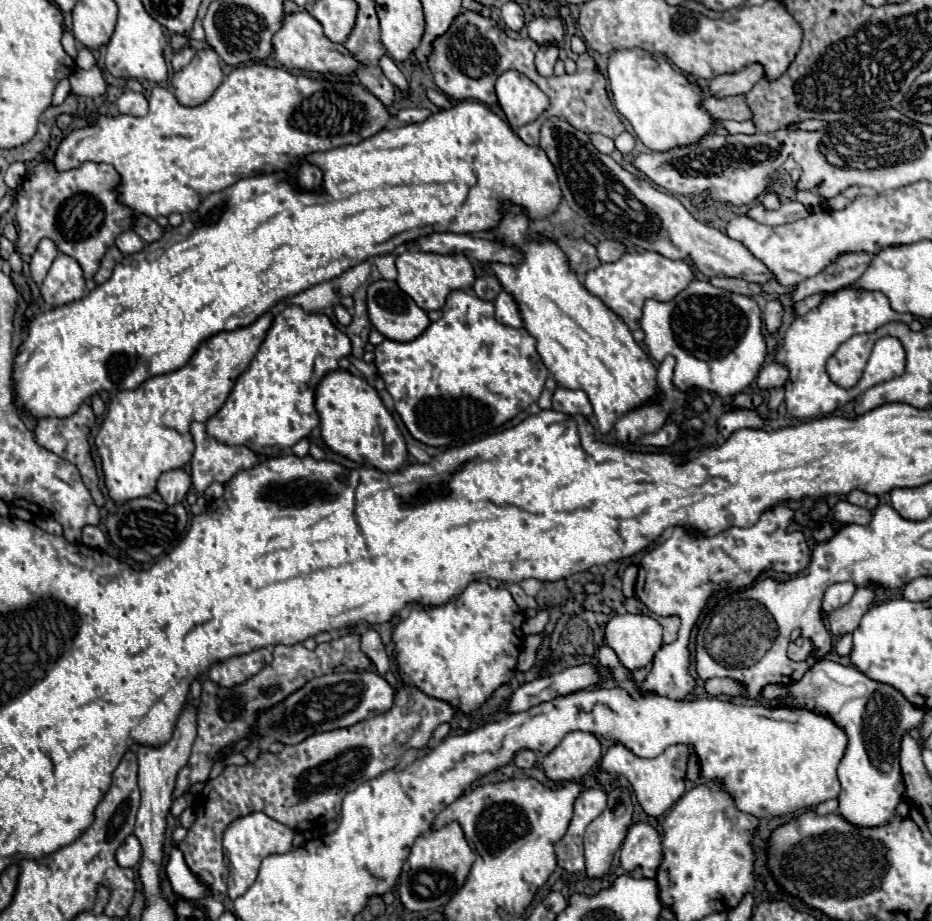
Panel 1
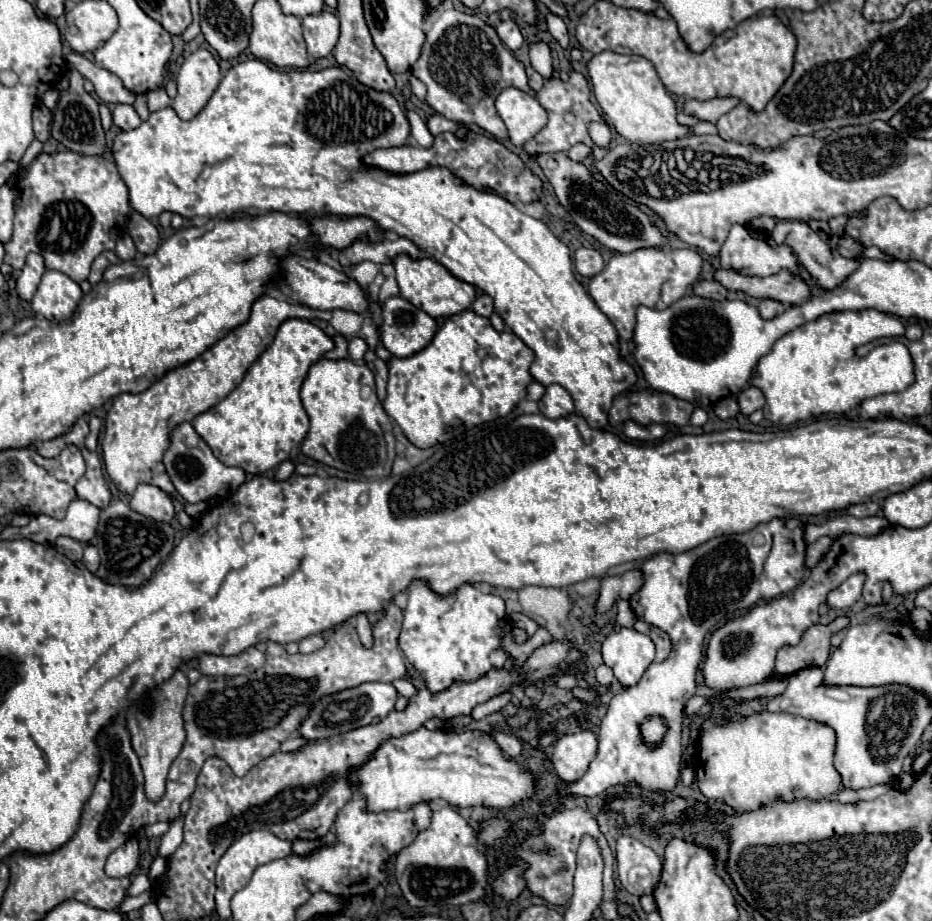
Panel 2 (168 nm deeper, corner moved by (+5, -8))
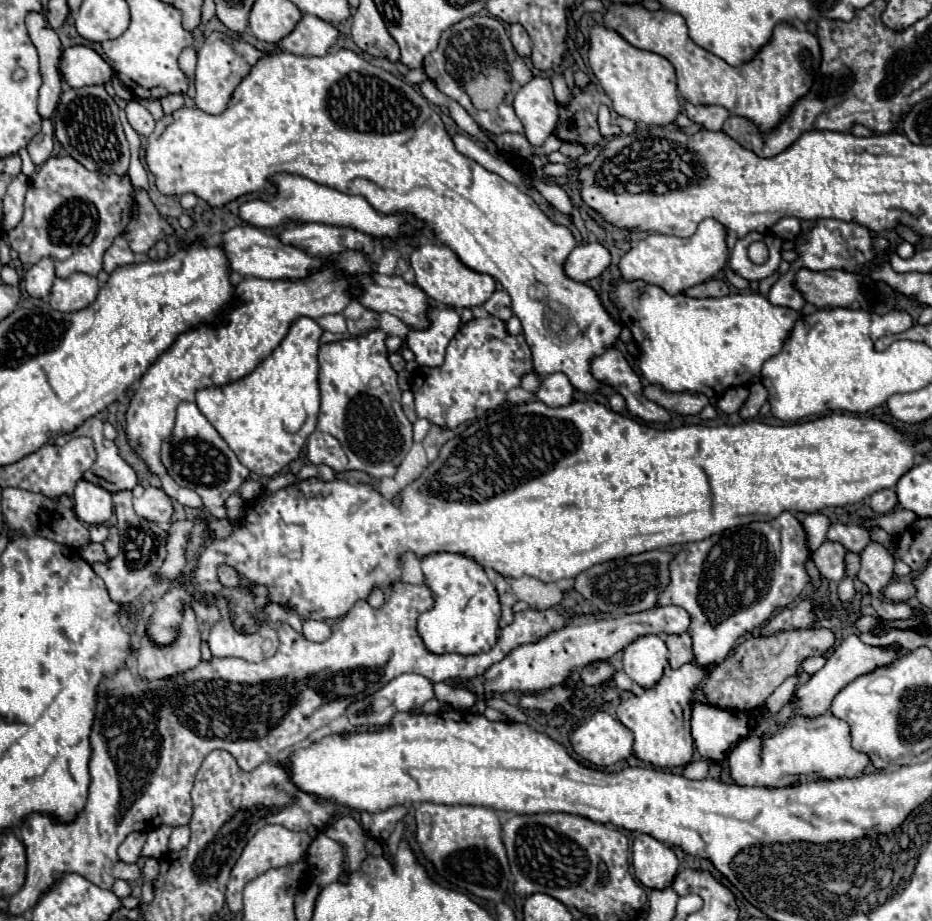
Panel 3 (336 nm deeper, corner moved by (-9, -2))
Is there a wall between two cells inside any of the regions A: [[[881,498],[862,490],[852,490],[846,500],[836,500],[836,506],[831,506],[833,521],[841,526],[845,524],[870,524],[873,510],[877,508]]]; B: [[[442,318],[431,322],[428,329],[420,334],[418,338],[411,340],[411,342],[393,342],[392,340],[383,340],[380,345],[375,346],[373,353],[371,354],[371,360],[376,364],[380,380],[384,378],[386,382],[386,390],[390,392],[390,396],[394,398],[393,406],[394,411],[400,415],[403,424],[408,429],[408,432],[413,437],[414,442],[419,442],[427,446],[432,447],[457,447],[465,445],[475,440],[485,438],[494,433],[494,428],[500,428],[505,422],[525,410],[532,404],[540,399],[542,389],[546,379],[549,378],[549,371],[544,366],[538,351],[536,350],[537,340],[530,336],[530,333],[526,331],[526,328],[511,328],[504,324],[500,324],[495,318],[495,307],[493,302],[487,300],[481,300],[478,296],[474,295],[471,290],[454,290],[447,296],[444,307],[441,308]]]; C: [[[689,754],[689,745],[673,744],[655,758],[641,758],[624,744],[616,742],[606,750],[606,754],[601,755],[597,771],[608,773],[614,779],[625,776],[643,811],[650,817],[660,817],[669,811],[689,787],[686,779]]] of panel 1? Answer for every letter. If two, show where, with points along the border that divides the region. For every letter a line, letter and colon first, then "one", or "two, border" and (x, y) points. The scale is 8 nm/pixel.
A: two, border (846, 500), (859, 507), (872, 511)
B: one
C: one

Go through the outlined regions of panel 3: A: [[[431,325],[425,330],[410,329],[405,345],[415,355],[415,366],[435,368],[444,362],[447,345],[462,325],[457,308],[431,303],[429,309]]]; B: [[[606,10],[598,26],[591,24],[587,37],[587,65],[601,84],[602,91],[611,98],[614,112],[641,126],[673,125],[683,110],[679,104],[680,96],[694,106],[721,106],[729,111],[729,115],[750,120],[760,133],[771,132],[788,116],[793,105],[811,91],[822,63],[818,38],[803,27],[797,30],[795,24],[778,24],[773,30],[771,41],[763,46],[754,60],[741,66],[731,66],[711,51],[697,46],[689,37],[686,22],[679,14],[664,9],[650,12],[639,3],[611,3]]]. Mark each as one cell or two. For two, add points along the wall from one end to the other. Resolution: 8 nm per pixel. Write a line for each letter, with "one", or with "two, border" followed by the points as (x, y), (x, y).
A: one
B: two, border (600, 23), (620, 33), (632, 45), (662, 55), (675, 71), (677, 93), (679, 95)

